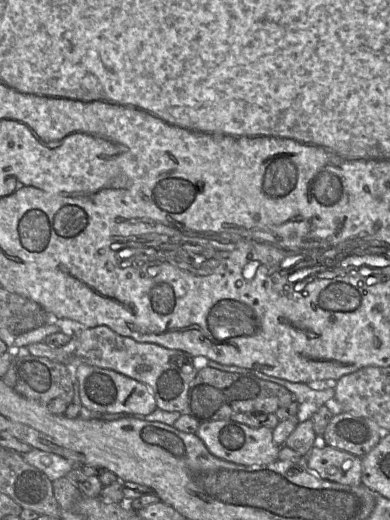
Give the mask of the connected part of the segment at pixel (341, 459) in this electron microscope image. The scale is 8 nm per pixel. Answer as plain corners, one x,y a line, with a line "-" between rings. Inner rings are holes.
316,436
316,445
305,458
306,467
322,479
347,486
362,482
362,459
351,453
322,444

